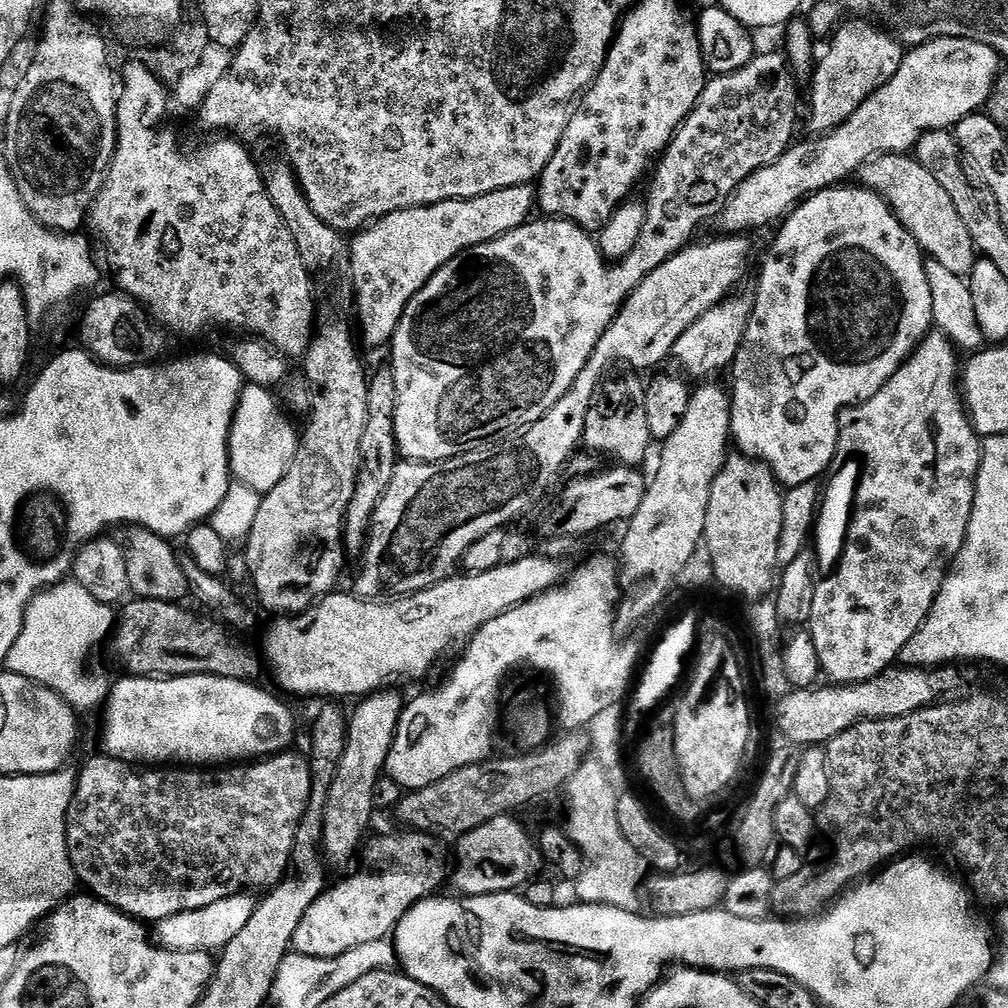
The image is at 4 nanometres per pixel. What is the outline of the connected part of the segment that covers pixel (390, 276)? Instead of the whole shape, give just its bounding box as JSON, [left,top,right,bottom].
[350,184,537,348]

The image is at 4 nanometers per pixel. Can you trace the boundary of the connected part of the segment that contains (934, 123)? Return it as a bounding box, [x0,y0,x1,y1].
[718,38,1002,234]

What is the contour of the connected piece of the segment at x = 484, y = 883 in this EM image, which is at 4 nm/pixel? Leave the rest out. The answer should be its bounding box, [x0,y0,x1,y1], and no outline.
[450,815,542,896]

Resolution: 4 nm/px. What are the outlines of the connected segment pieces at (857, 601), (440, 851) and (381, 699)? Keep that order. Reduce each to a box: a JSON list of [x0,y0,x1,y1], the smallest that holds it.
[[810,330,982,685],[291,830,450,958],[324,690,405,868]]

